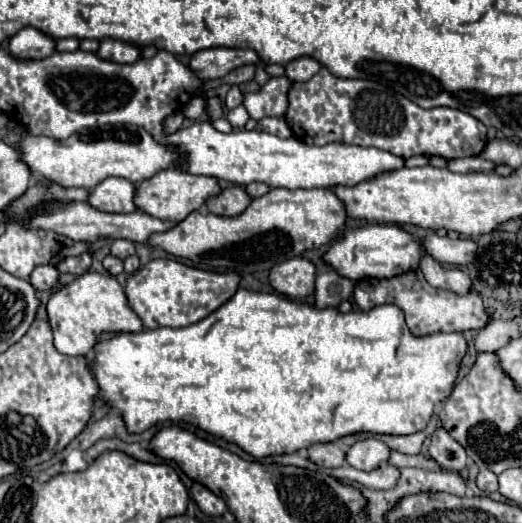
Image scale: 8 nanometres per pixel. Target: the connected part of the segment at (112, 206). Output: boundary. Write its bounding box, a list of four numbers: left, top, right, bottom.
[88,178,138,212]

